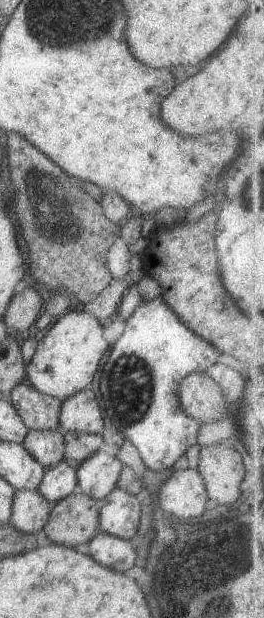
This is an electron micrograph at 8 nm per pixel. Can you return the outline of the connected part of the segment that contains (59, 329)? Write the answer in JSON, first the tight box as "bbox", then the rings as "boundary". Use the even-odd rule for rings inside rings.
{"bbox":[25,311,107,402],"boundary":[[[85,311],[63,313],[52,320],[52,325],[36,343],[31,359],[25,363],[25,381],[39,393],[62,402],[66,397],[89,387],[101,355],[107,349],[101,321]]]}

